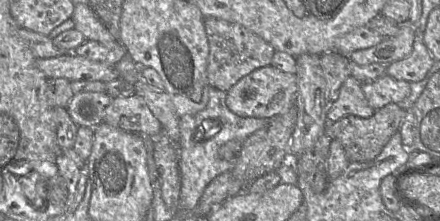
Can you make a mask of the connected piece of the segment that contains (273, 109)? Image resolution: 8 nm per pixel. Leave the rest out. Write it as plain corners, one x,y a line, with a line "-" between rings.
268,65
253,70
226,91
226,105
232,112
241,117
271,119
295,104
297,92
298,79
296,74
284,72

